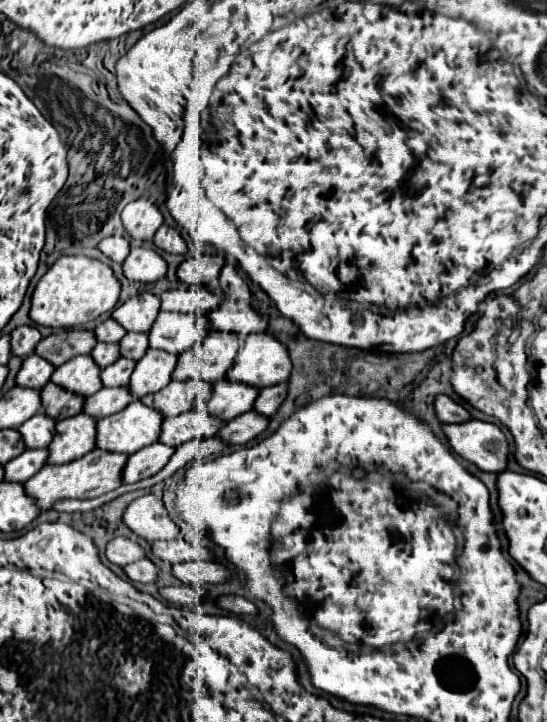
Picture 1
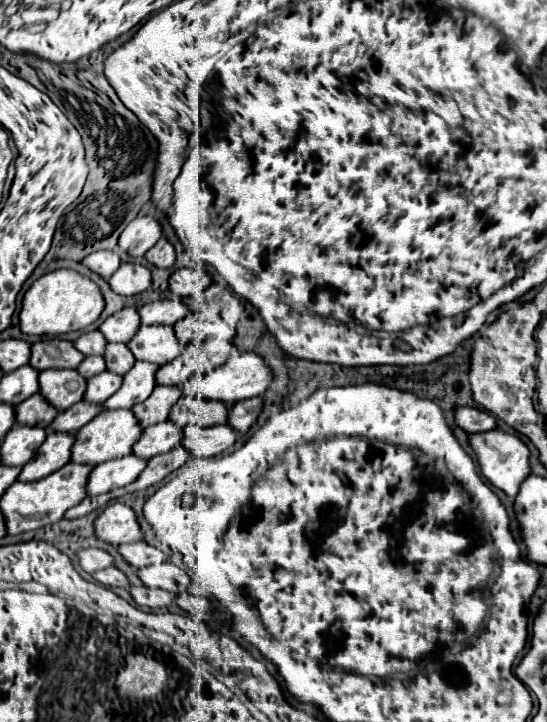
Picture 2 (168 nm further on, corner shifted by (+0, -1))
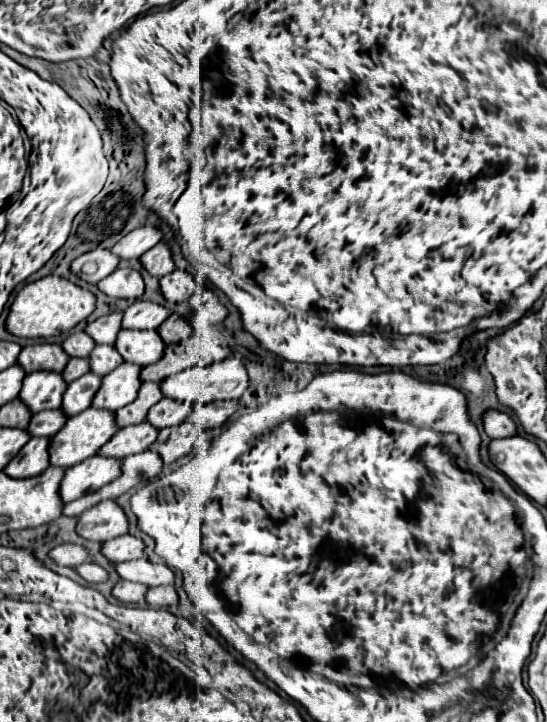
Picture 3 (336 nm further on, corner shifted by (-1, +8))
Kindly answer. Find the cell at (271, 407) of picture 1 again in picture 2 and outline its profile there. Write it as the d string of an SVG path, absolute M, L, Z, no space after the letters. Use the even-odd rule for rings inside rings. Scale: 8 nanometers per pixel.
M255 396L249 400L241 400L229 408L229 422L237 432L247 434L247 428L251 428L257 422L259 412L263 410L263 398Z

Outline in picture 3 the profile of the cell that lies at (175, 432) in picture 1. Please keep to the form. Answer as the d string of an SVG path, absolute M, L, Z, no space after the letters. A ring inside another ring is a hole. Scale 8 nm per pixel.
M150 423L130 425L126 429L120 429L118 435L114 435L114 439L106 443L106 447L98 449L98 455L124 459L128 455L142 453L156 441L156 435L158 435L158 429L154 429Z

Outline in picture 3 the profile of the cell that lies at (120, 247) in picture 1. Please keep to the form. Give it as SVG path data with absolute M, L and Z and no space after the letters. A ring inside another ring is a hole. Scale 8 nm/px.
M98 247L98 249L88 251L88 253L80 255L78 259L74 259L74 261L72 261L72 265L70 265L72 273L74 273L74 275L78 275L78 273L80 273L80 267L82 267L84 263L88 263L88 261L92 261L92 263L96 263L96 265L98 265L96 273L94 273L94 275L90 275L90 277L86 277L86 281L88 281L88 283L94 283L94 285L96 285L98 281L102 281L104 277L108 277L108 275L118 267L118 261L120 261L120 259L118 259L112 251Z

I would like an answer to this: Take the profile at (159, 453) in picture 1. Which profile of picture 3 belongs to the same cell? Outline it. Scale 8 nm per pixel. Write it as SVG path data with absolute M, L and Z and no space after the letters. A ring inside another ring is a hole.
M94 455L74 467L68 467L60 483L62 503L70 503L86 493L92 493L120 475L120 459Z

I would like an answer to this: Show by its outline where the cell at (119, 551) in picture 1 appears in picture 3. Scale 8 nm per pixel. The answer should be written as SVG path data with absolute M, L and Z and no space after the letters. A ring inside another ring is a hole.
M72 543L58 545L48 555L50 555L50 559L54 563L64 565L64 567L78 567L80 563L88 561L88 551L84 547L80 547L80 545L72 545Z

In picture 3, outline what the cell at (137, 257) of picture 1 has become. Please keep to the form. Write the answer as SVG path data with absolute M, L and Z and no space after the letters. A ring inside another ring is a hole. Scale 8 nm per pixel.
M116 269L98 283L98 289L114 299L138 299L144 293L144 281L134 269Z

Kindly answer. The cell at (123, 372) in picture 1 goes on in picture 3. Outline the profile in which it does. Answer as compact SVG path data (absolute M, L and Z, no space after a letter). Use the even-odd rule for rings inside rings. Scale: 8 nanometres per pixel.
M86 373L82 375L80 379L76 379L74 383L70 383L66 387L66 393L64 393L64 399L62 399L62 413L66 417L72 417L72 415L78 415L80 411L88 409L90 403L92 403L92 397L96 395L98 387L100 387L100 375L94 375L94 373Z

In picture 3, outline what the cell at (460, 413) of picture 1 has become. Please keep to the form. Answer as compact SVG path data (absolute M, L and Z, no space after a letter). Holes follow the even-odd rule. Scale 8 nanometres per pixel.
M486 411L484 415L484 429L490 439L504 439L516 435L514 421L500 411Z

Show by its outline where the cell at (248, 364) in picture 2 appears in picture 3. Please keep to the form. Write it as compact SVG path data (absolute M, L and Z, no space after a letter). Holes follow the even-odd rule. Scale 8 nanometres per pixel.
M230 357L208 367L190 367L182 373L170 375L160 383L160 387L164 397L182 403L212 403L218 399L226 401L226 399L238 399L244 393L244 389L248 387L248 373L246 367L236 357Z

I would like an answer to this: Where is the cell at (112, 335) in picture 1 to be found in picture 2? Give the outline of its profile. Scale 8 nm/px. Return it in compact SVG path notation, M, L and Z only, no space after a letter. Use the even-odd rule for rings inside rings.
M91 330L91 332L87 332L75 340L75 348L81 350L85 356L103 354L105 346L107 346L107 340L105 340L105 336L101 336L99 330Z

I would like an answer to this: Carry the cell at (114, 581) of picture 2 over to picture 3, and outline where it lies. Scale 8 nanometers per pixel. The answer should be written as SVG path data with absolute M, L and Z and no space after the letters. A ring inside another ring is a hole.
M82 563L80 567L76 567L76 571L82 575L82 579L86 579L88 583L102 583L108 581L108 573L106 569L102 569L96 563Z

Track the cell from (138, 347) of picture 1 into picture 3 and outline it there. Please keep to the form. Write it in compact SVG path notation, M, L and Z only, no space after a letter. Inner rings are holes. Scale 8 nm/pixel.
M96 345L88 359L90 359L90 371L100 377L108 375L112 369L116 369L122 363L122 357L112 345Z

